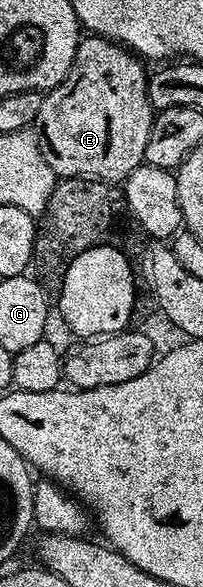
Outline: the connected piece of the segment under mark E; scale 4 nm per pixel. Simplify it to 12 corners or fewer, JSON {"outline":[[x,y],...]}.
{"outline":[[87,34],[34,127],[59,178],[126,180],[148,69]]}

